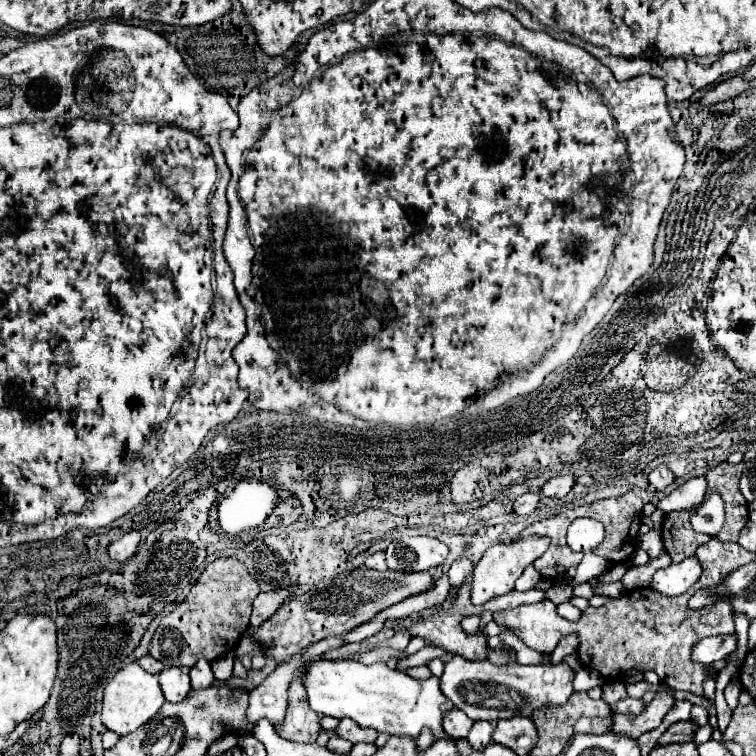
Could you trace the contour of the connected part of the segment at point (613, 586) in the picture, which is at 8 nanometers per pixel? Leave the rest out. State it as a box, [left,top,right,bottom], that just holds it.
[596,581,624,597]

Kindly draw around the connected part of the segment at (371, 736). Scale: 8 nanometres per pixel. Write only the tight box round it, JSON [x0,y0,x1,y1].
[336,719,378,743]

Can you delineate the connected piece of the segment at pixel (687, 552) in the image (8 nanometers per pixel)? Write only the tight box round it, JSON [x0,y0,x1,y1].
[662,511,710,563]

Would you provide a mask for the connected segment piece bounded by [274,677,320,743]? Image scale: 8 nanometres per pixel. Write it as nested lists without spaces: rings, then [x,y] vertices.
[[[299,677],[294,678],[288,687],[286,717],[274,729],[280,737],[296,743],[314,743],[318,737],[318,716],[308,705],[306,690]]]

